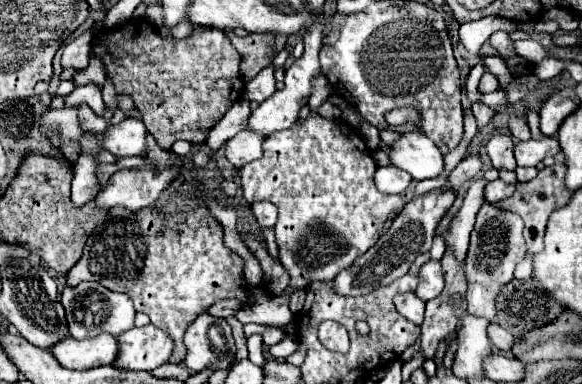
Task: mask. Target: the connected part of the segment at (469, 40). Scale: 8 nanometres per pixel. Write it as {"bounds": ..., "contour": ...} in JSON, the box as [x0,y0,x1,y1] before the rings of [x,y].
{"bounds":[458,16,522,52],"contour":[[[488,16],[482,18],[478,22],[466,22],[460,24],[458,34],[459,40],[470,50],[470,52],[478,52],[482,48],[482,44],[496,32],[496,30],[504,30],[504,32],[514,32],[520,30],[522,24],[510,22],[506,18],[498,18],[498,16]]]}

